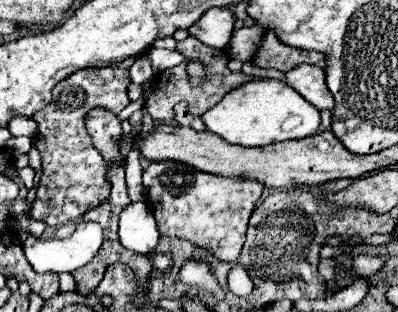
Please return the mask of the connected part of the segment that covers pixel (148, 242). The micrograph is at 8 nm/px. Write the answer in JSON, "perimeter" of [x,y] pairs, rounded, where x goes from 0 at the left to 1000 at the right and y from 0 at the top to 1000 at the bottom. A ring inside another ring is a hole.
{"perimeter":[[[364,641],[319,654],[299,692],[296,750],[314,795],[379,821],[399,776],[389,692],[379,692],[379,654]]]}

